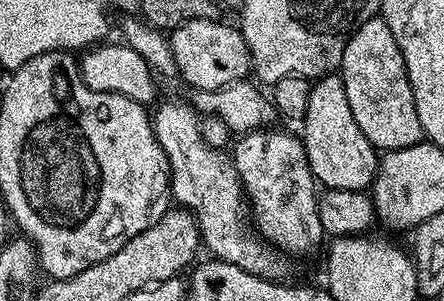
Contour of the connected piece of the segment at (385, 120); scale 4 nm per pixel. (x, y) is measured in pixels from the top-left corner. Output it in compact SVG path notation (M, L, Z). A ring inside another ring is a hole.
M366 20L352 34L337 72L345 82L345 94L349 97L353 118L357 126L361 126L361 134L369 138L374 148L392 152L424 139L421 118L417 118L417 106L405 70L405 58L401 58L397 38L393 38L393 30L389 30L384 20Z

